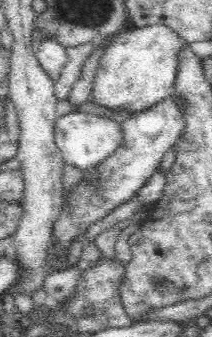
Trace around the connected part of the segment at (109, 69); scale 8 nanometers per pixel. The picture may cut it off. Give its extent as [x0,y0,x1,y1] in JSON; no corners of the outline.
[89,24,184,116]

